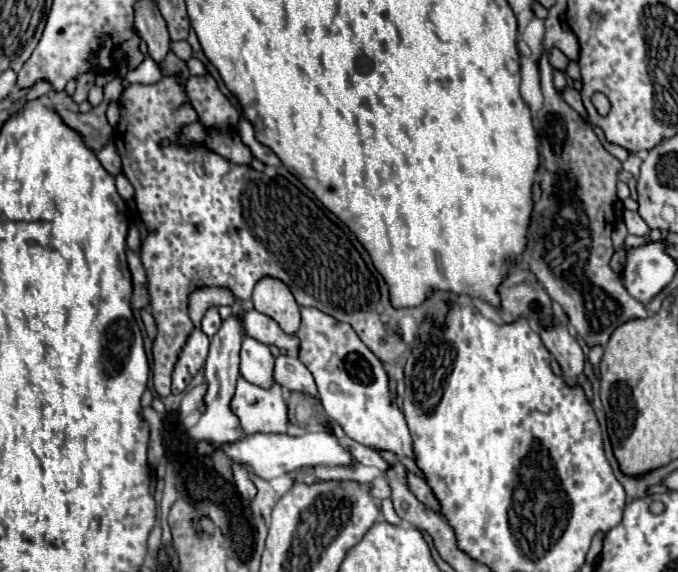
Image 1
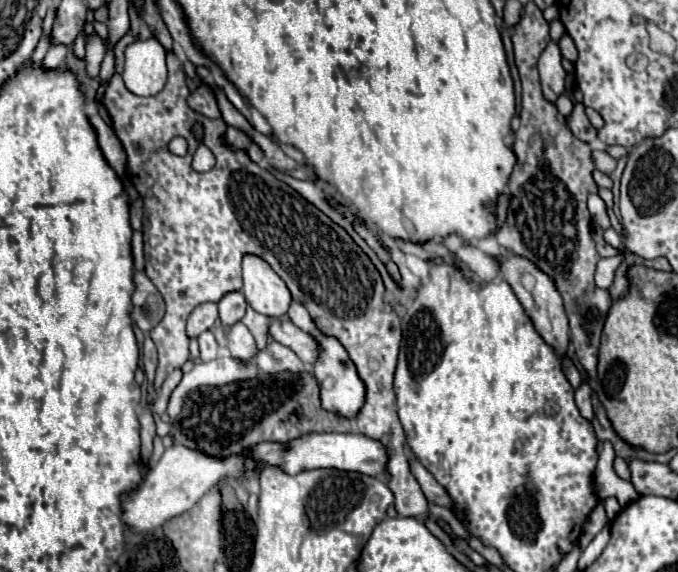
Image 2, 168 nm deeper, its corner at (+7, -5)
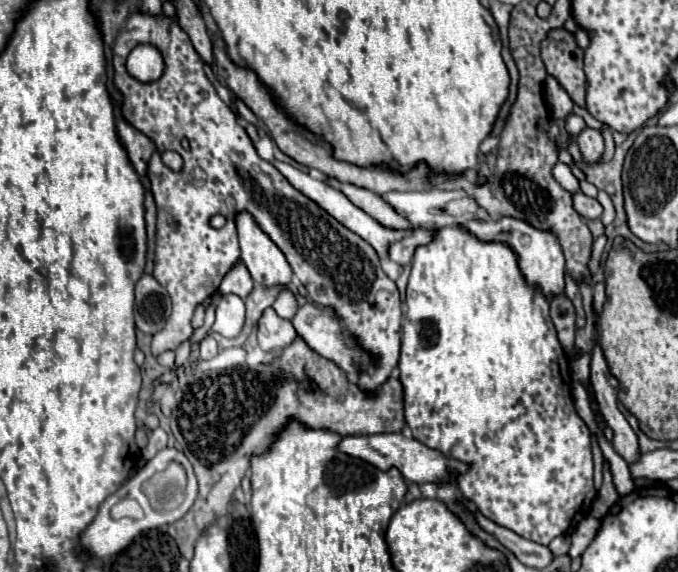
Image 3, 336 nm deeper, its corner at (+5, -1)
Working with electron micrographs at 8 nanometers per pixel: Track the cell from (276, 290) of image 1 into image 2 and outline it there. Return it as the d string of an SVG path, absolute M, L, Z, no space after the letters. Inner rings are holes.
M246 255L242 261L242 275L242 293L254 311L268 317L282 317L288 313L292 303L290 291L266 261L256 255Z

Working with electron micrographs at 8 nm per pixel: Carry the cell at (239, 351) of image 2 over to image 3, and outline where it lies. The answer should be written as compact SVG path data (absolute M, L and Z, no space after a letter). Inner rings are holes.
M224 295L216 307L216 321L212 331L224 337L236 337L244 325L244 299L238 295Z

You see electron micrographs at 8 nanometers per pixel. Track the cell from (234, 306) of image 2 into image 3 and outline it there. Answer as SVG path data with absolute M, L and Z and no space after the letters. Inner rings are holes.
M238 261L222 279L220 283L220 295L228 295L228 293L236 293L240 295L242 299L246 299L250 295L254 287L254 281L250 277L250 273L246 271L246 265L242 261Z

